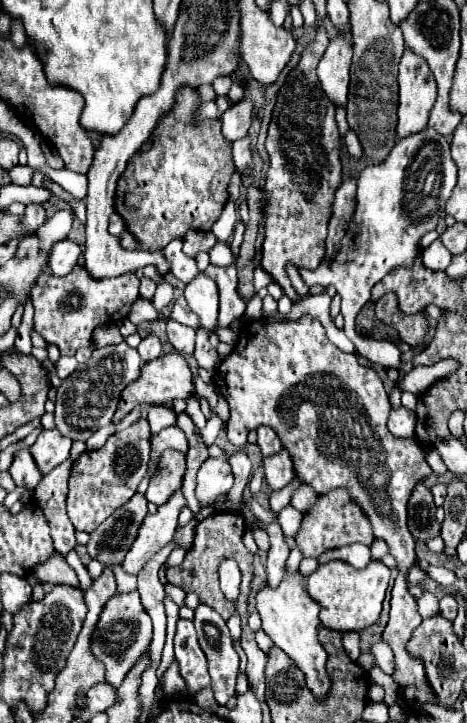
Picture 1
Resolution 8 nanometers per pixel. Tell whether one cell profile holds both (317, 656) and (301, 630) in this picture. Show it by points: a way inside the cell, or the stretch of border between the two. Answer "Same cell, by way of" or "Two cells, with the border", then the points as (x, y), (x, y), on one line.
Same cell, by way of (304, 648)

